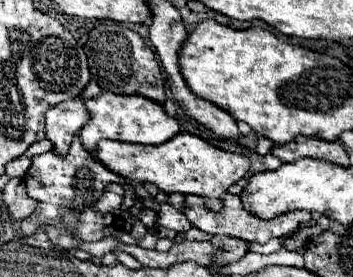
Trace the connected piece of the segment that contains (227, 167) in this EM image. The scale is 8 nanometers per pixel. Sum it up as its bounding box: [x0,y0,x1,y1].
[91,132,249,210]

